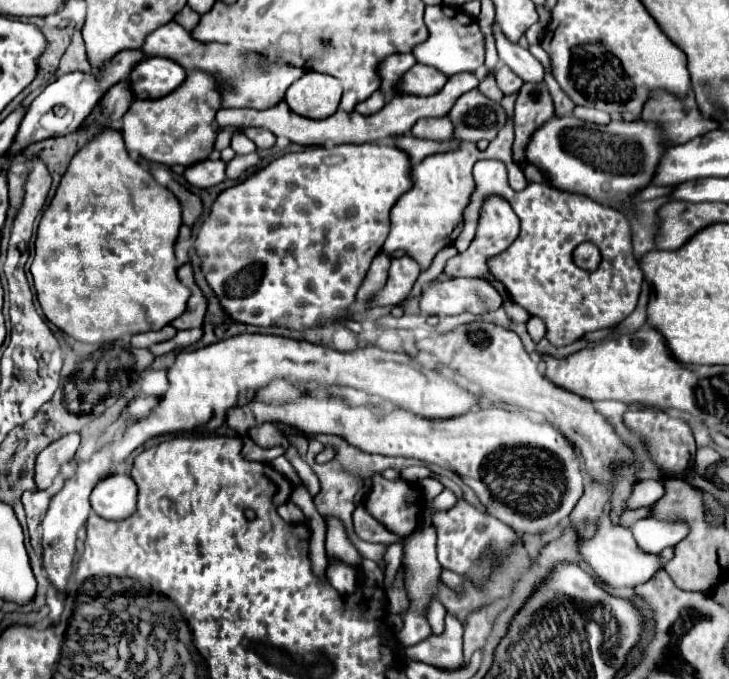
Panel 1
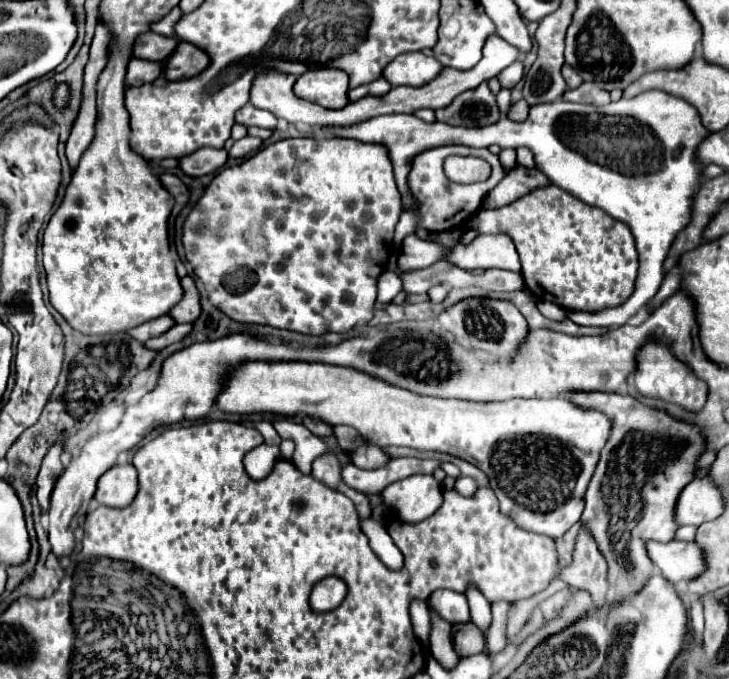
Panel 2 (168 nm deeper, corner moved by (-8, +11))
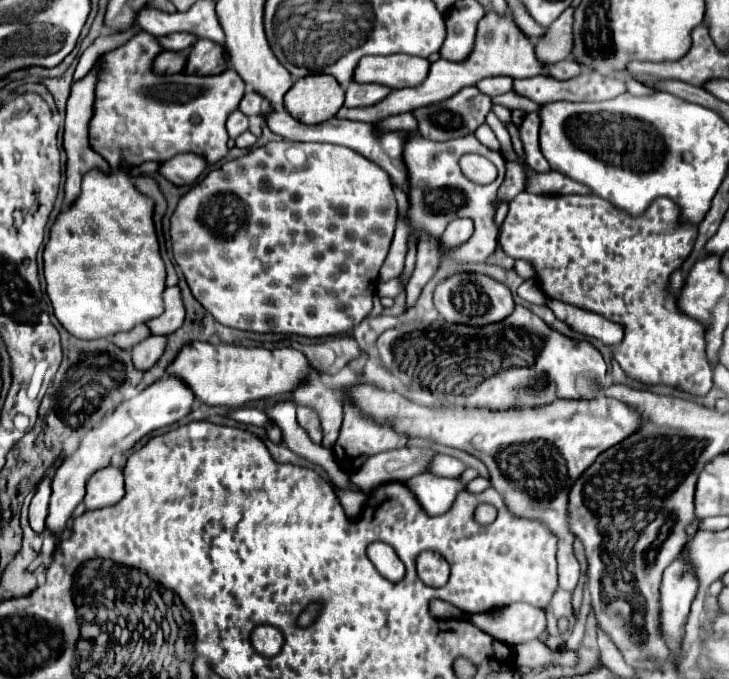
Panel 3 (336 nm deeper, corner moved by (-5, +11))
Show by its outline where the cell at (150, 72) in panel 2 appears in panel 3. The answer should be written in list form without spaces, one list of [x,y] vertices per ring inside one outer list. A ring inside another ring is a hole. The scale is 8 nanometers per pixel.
[[[161,52],[153,62],[153,68],[157,74],[175,74],[183,72],[185,64],[187,64],[185,52]]]

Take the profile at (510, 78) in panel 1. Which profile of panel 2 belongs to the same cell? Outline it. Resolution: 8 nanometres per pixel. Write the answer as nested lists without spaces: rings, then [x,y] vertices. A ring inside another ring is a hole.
[[[516,60],[514,64],[510,64],[508,68],[504,68],[504,72],[498,74],[498,80],[504,88],[514,88],[520,80],[522,80],[522,62]]]

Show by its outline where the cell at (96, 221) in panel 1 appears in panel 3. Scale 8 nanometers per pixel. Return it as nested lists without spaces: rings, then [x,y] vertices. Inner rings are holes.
[[[121,168],[111,174],[91,170],[83,176],[81,196],[69,210],[61,212],[53,224],[43,260],[55,318],[71,336],[81,340],[107,338],[117,332],[127,332],[163,312],[161,294],[165,290],[165,264],[159,254],[159,242],[153,226],[153,200],[137,192],[131,184],[131,176]]]

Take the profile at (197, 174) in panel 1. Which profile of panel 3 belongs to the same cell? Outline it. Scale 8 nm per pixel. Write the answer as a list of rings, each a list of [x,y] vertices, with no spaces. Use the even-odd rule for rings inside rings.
[[[179,154],[159,166],[159,174],[175,186],[191,186],[205,172],[207,162],[195,154]]]

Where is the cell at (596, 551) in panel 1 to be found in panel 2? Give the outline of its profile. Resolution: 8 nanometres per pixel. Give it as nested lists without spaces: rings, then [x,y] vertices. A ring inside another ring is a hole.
[[[648,540],[646,552],[652,564],[672,584],[678,584],[682,580],[692,580],[704,572],[702,552],[694,542],[672,540],[668,544],[660,544],[656,540]]]

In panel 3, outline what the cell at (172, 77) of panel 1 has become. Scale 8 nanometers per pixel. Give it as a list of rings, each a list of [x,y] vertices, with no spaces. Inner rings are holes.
[[[197,40],[187,58],[187,74],[221,74],[227,68],[227,50],[211,40]]]

